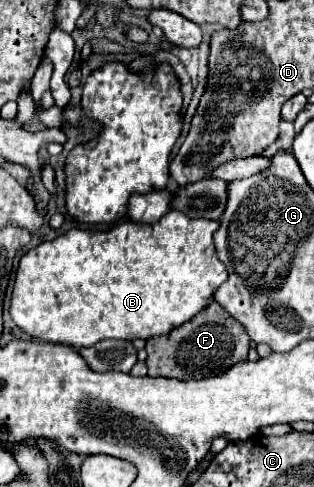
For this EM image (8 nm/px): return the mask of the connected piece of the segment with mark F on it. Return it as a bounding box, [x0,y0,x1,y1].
[148,301,250,379]

